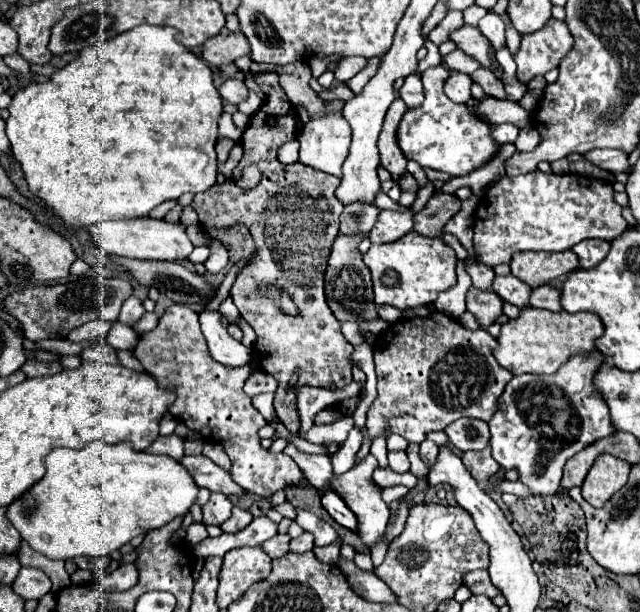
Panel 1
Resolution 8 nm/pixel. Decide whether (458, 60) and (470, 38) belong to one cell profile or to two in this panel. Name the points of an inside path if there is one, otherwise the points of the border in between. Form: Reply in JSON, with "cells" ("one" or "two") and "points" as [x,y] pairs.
{"cells":"two","points":[[458,49],[463,50],[464,52],[466,52],[466,54],[469,54],[470,56],[473,56],[476,60],[479,60],[482,63],[483,69]]}

